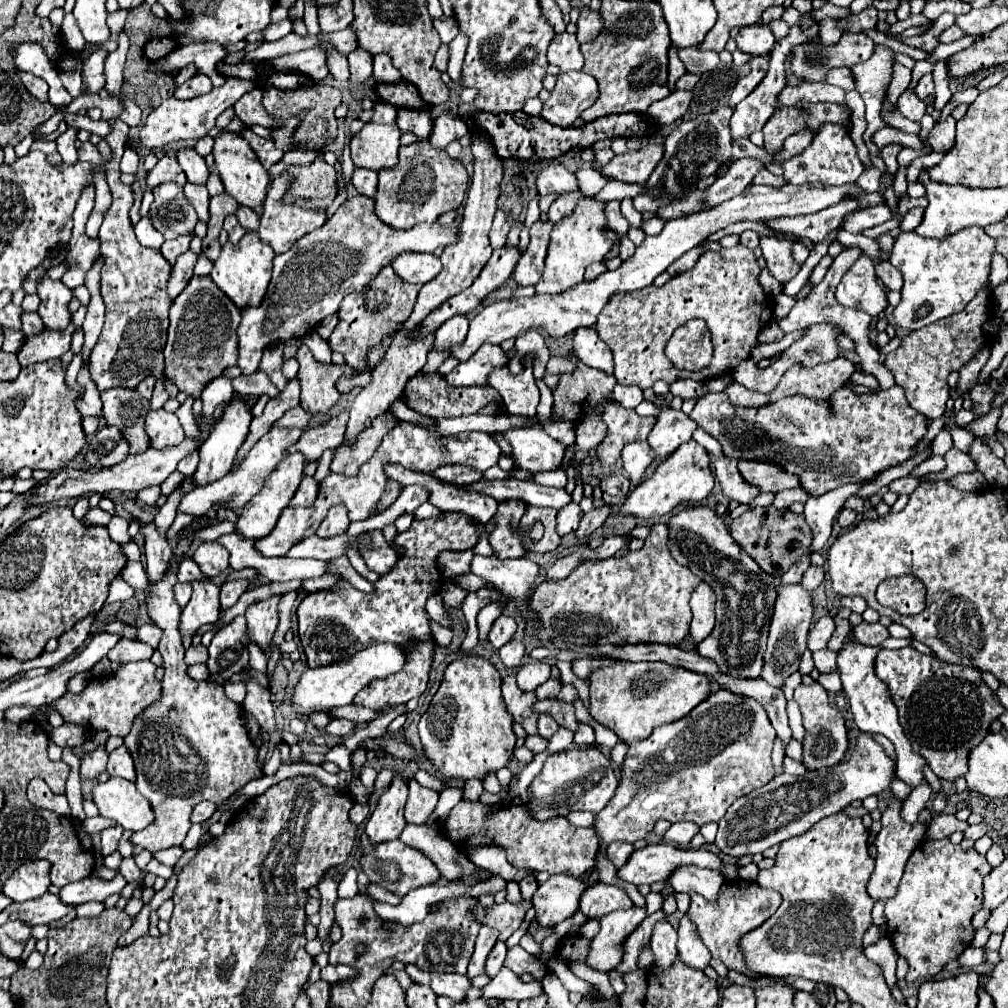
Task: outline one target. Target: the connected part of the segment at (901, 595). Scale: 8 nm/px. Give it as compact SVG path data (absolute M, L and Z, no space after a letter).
M912 575L886 579L876 591L876 599L880 605L892 607L904 615L922 613L926 607L924 595L926 595L924 585Z

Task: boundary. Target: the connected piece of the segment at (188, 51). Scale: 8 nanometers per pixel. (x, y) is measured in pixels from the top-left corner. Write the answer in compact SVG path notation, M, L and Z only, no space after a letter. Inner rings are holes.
M190 43L190 45L184 45L180 49L172 51L154 69L156 71L160 69L160 73L162 71L174 73L174 71L180 71L188 63L196 63L198 71L208 75L212 79L214 87L220 87L226 79L220 77L220 73L216 73L216 63L226 59L226 55L228 55L228 51L218 43Z

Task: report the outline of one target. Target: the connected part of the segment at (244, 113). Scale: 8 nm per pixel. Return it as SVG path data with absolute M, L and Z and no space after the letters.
M252 89L248 91L238 103L234 103L236 117L240 117L248 127L252 125L264 125L264 127L274 127L274 119L266 113L262 107L262 91Z

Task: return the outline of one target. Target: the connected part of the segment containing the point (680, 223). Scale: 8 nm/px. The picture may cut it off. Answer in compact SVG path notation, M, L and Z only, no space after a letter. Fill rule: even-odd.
M808 183L804 187L750 185L746 187L746 191L742 191L742 195L736 195L734 199L724 201L718 207L712 207L708 211L698 211L698 215L690 215L690 217L686 215L686 219L672 219L670 223L664 225L664 229L658 235L654 237L648 235L644 243L636 247L636 253L628 261L622 261L622 265L614 271L604 271L602 275L598 275L598 279L582 281L578 283L578 287L572 287L570 291L560 293L560 295L534 295L530 299L508 299L508 301L490 303L470 321L468 337L462 345L452 347L452 357L466 361L484 343L500 345L502 341L518 337L530 329L544 329L552 339L562 339L568 333L576 331L578 327L594 327L600 311L610 301L610 295L628 293L628 291L636 291L636 289L644 289L652 285L654 277L666 271L672 261L676 261L680 255L696 247L714 231L724 229L736 221L768 221L768 219L778 219L778 217L810 215L822 209L828 209L844 199L856 199L858 207L874 207L878 203L886 203L880 191L866 193L856 183L846 183L840 187L822 185L822 183Z

